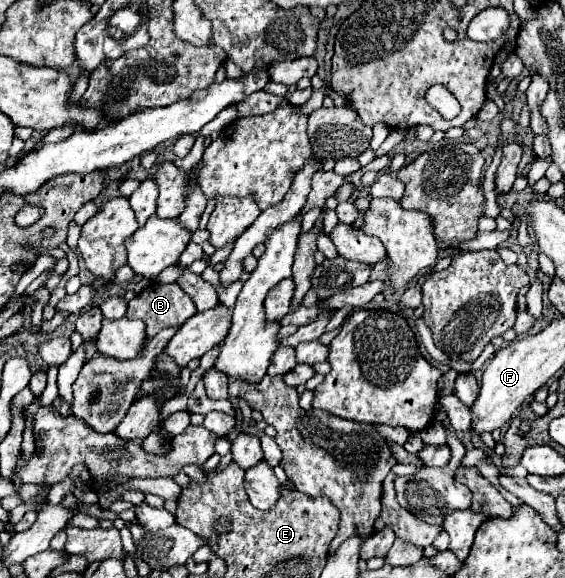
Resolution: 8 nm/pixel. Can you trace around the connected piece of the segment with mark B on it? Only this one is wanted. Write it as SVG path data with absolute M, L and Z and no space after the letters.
M150 284L128 302L126 318L140 318L146 324L148 338L154 338L164 328L180 326L194 312L198 312L194 306L194 300L178 284Z

